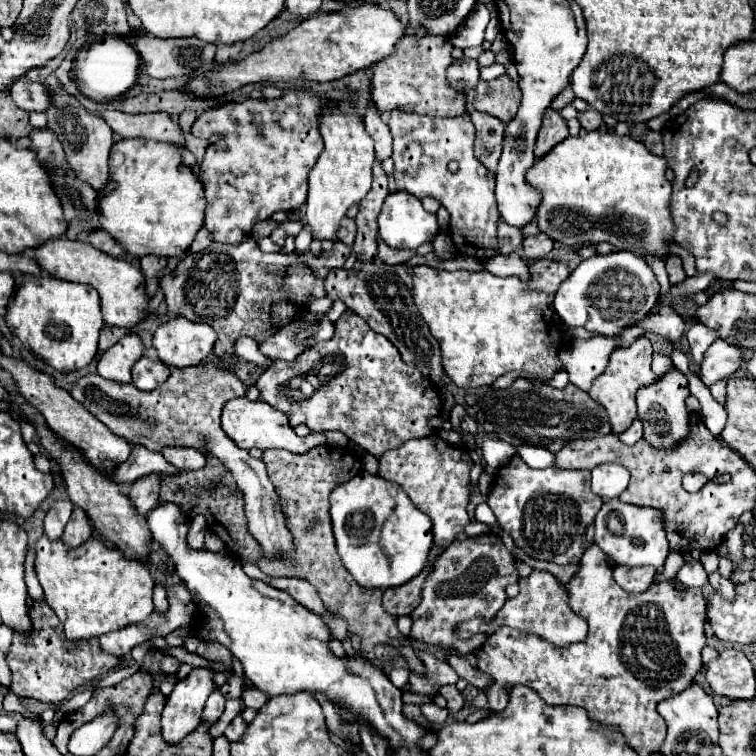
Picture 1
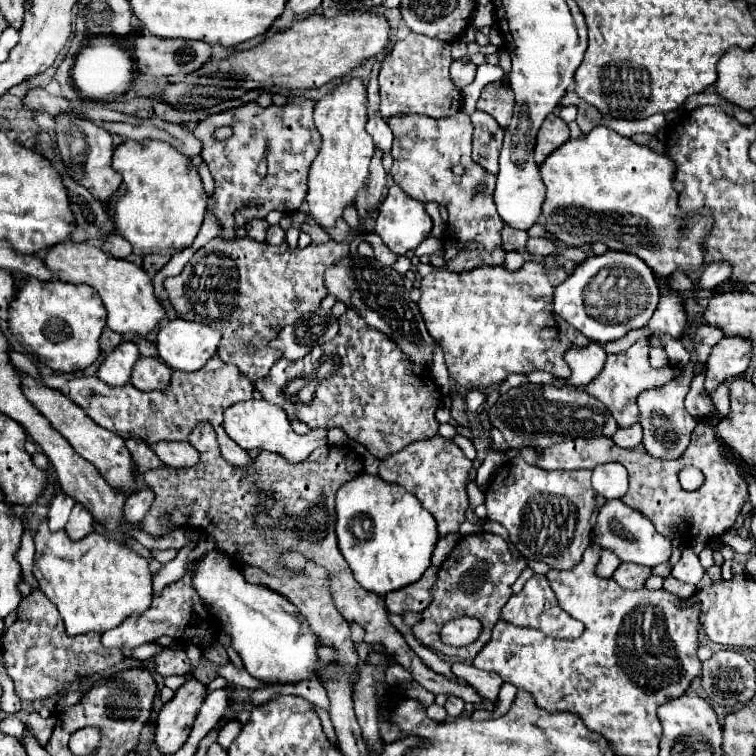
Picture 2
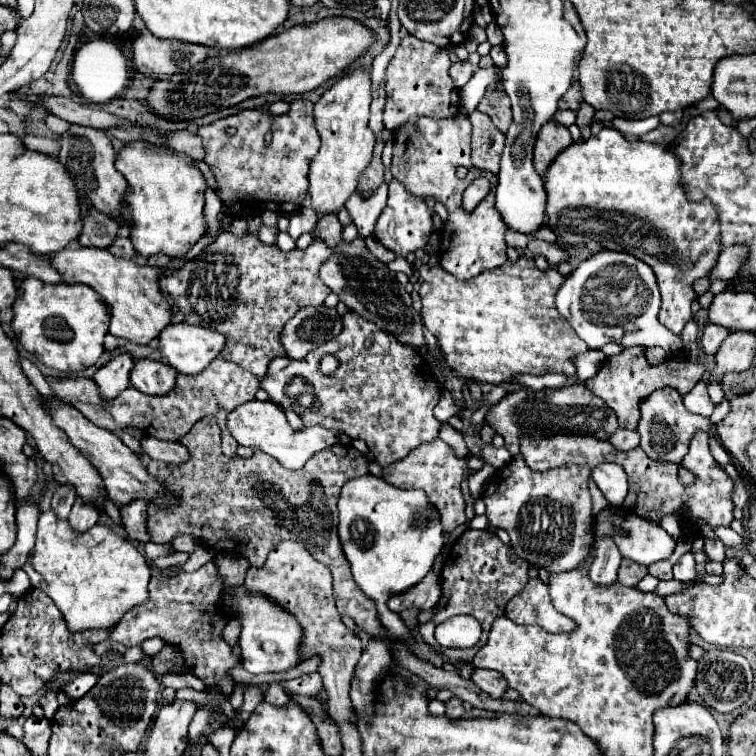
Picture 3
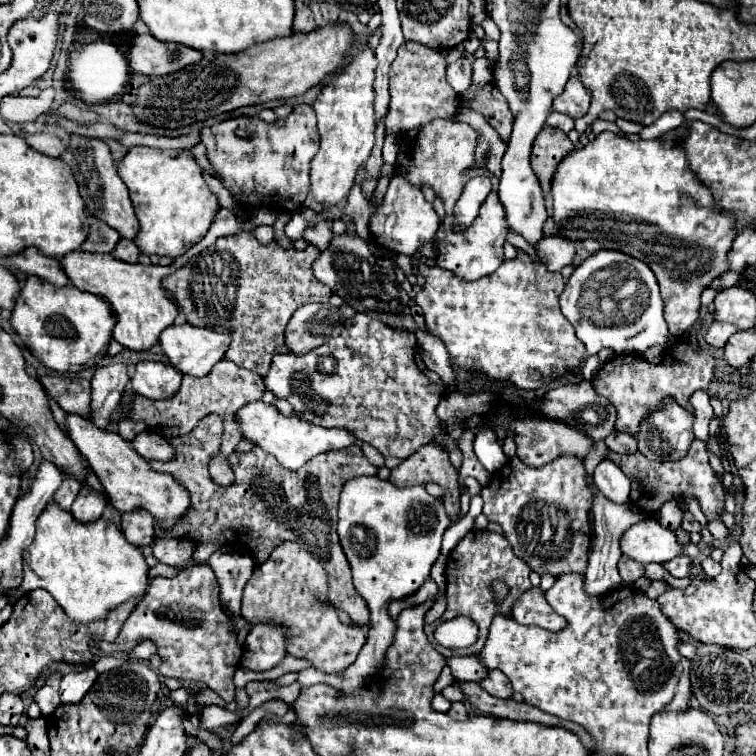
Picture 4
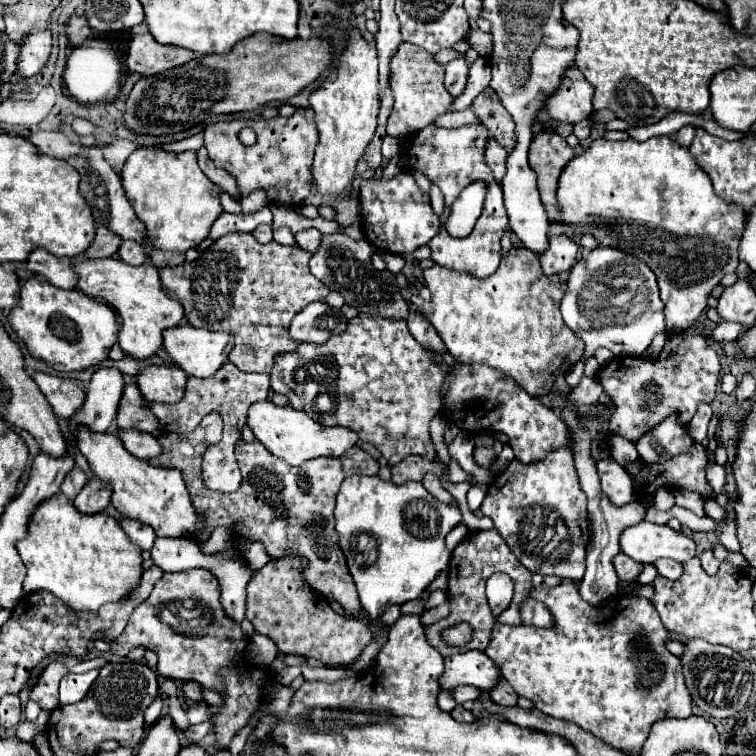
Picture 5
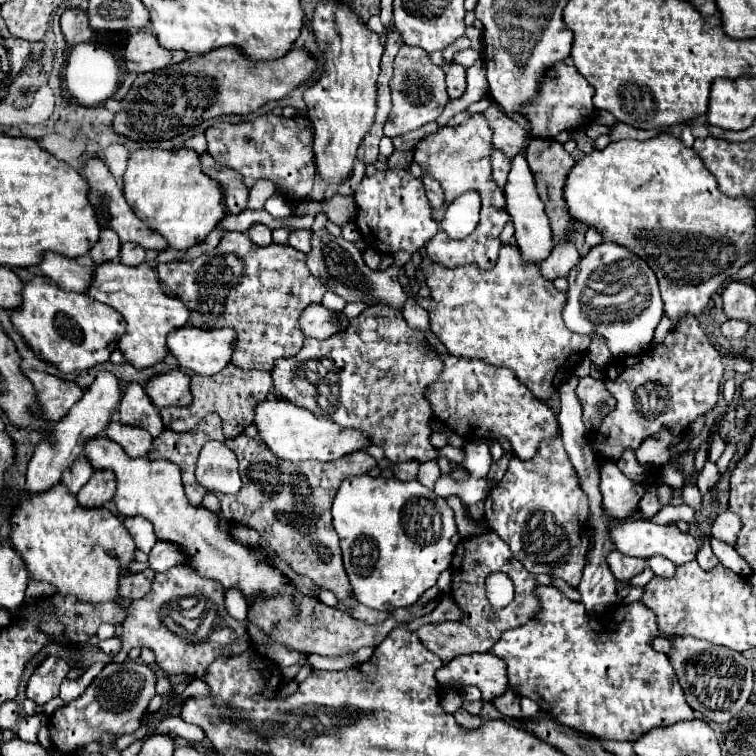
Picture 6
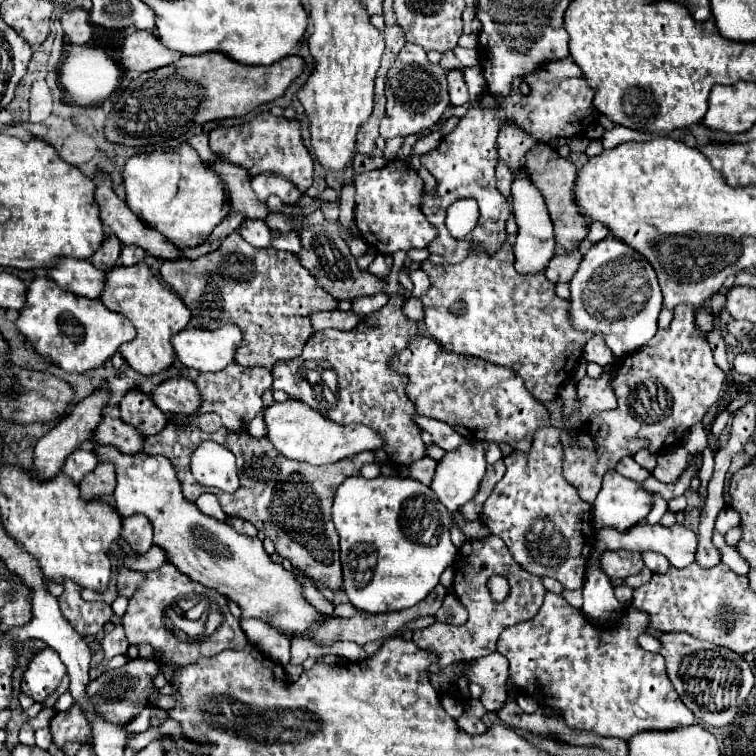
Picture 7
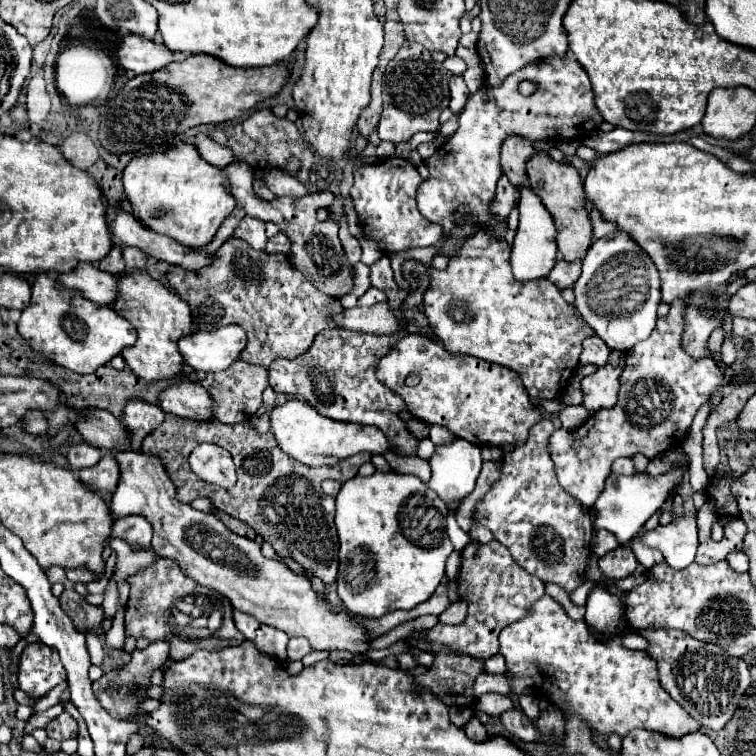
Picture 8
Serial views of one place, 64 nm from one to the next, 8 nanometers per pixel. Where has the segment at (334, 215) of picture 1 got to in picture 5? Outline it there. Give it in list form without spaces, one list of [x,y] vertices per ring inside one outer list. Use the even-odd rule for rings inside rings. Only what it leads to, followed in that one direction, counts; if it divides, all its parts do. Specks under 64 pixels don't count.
[[[350,32],[348,48],[344,54],[336,60],[336,72],[326,78],[326,82],[310,96],[310,108],[316,114],[316,126],[318,126],[318,146],[316,146],[316,156],[312,164],[312,176],[318,194],[330,196],[330,198],[340,198],[346,188],[354,180],[354,168],[364,156],[368,144],[372,142],[374,130],[376,130],[376,116],[378,116],[378,56],[376,48],[370,46],[360,34]]]

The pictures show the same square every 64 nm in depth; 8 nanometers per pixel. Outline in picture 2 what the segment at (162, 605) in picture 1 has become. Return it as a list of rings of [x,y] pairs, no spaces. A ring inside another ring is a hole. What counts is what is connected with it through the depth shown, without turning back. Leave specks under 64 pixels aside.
[[[192,541],[188,546],[178,551],[177,556],[172,562],[162,566],[162,570],[154,576],[154,594],[160,594],[168,584],[180,580],[186,574],[188,556],[190,556],[190,552],[194,550],[196,545],[197,541]]]

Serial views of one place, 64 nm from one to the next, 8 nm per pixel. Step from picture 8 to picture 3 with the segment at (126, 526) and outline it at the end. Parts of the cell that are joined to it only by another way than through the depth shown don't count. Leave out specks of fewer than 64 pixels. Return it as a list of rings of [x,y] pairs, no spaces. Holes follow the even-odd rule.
[[[132,500],[130,504],[124,504],[120,508],[122,522],[126,526],[128,536],[134,538],[134,540],[140,540],[140,542],[148,542],[148,534],[146,534],[146,528],[144,528],[146,508],[148,508],[146,500]]]

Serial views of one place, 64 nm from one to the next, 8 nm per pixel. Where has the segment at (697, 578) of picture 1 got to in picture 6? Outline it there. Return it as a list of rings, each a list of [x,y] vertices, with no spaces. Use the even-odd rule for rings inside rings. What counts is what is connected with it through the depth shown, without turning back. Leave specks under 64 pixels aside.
[[[652,556],[652,558],[648,560],[648,566],[654,570],[656,576],[662,576],[662,578],[672,578],[672,576],[676,576],[676,564],[672,564],[668,558]]]

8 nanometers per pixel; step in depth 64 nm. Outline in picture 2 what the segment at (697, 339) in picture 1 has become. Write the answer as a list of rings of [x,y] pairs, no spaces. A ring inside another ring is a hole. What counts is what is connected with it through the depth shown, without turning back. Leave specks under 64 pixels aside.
[[[708,324],[700,326],[700,328],[694,332],[692,344],[694,344],[694,348],[696,348],[698,366],[706,362],[706,358],[708,358],[712,346],[714,346],[718,340],[722,340],[722,338],[724,338],[724,332],[722,332],[720,328],[714,328],[714,326],[708,326]]]

